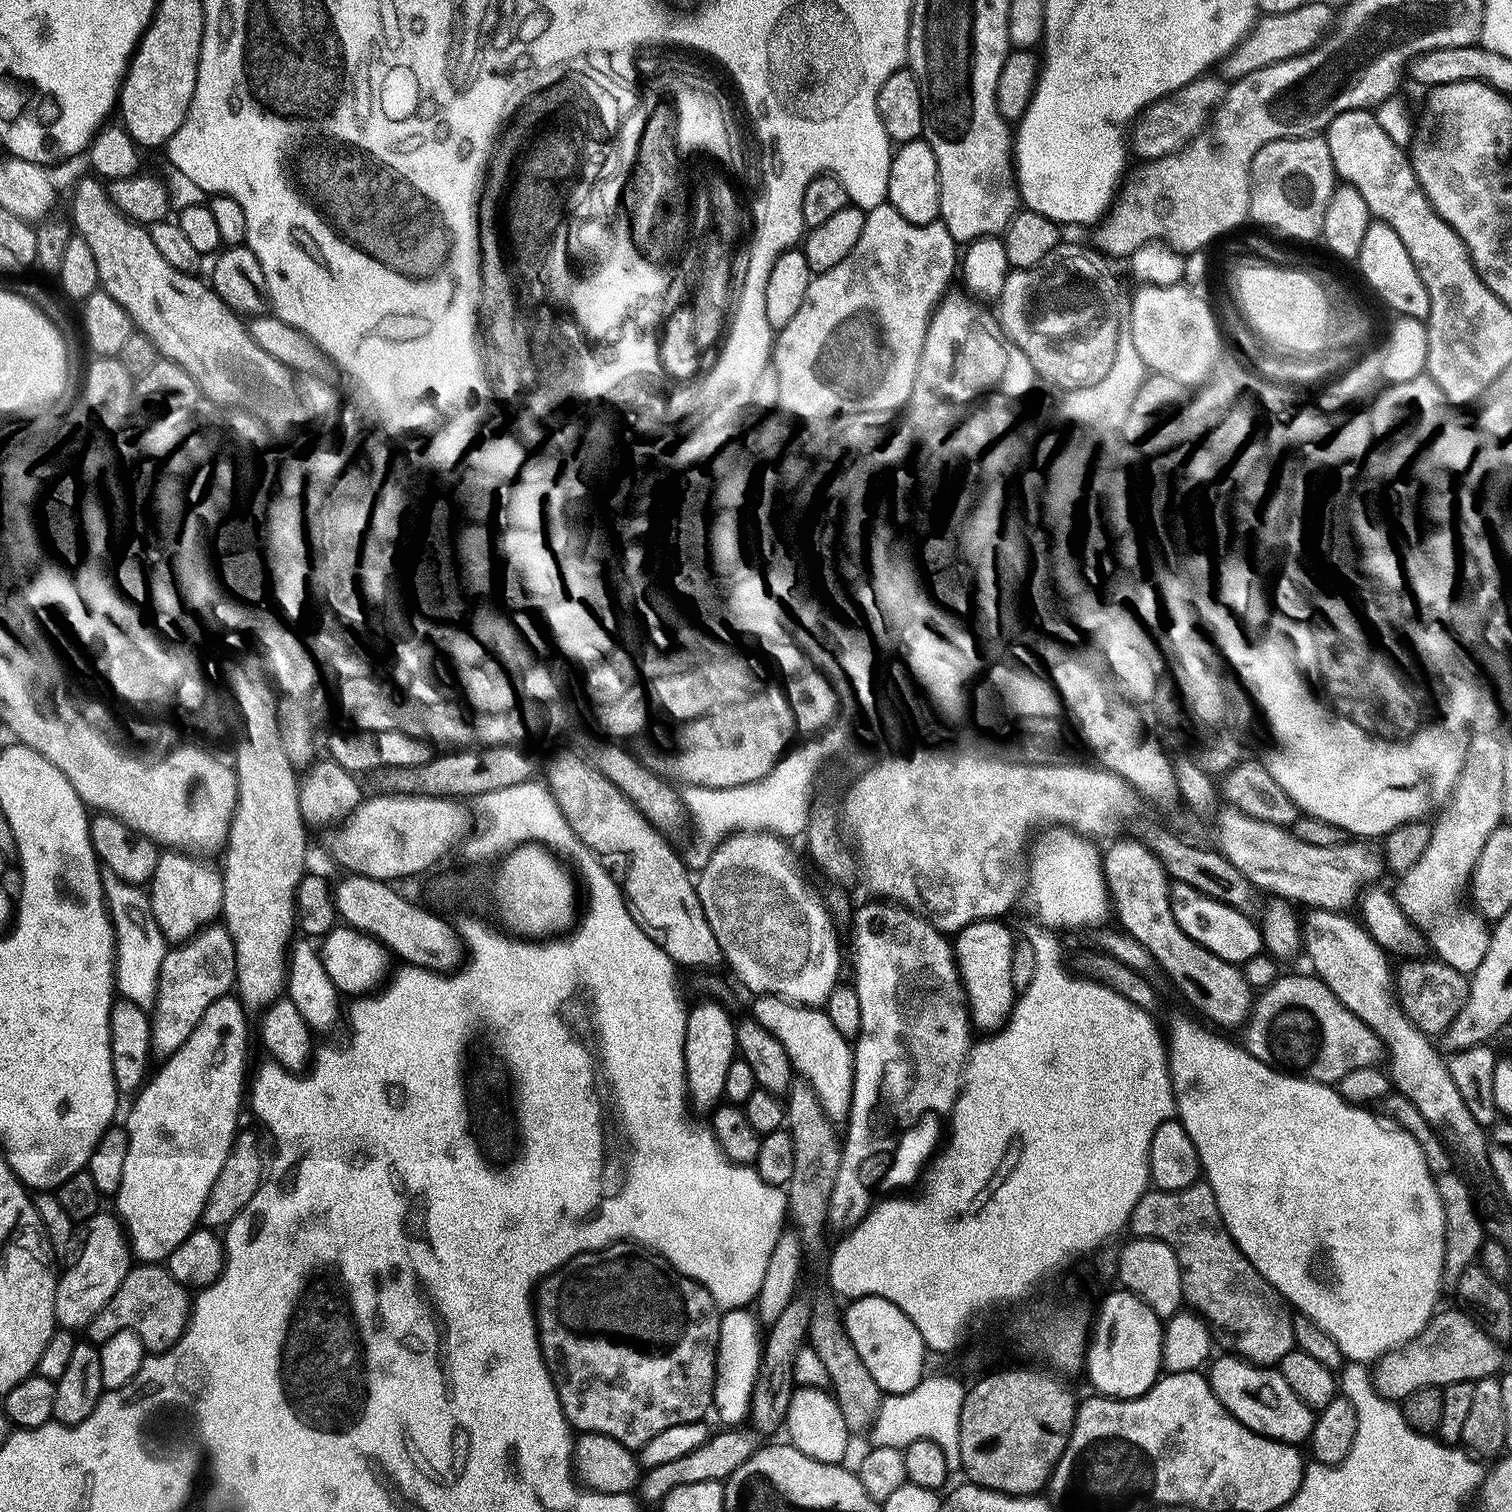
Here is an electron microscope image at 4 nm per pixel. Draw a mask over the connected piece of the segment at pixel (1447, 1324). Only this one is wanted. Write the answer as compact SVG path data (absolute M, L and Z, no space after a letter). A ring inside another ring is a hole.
M1437 1311L1413 1340L1406 1341L1402 1347L1390 1350L1375 1361L1370 1375L1380 1396L1402 1402L1419 1388L1434 1388L1463 1380L1475 1382L1497 1375L1505 1367L1501 1341L1487 1336L1467 1311L1459 1311Z

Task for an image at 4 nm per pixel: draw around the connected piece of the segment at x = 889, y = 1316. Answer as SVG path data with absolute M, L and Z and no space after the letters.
M861 1296L849 1304L852 1305L842 1312L844 1329L854 1350L858 1350L858 1358L870 1370L870 1378L878 1382L881 1393L902 1395L914 1390L926 1376L924 1339L914 1322L894 1302L881 1296Z

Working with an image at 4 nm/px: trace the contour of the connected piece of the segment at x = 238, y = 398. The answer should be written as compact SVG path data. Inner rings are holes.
M88 174L85 180L77 182L76 193L72 196L70 224L75 235L81 236L86 246L90 246L94 262L98 262L98 278L102 291L110 294L114 302L124 307L133 325L143 336L148 336L150 342L154 342L157 353L163 359L178 362L178 366L182 366L182 370L186 370L186 374L194 378L205 401L254 414L273 434L292 432L296 424L304 424L310 420L310 413L298 395L297 381L292 381L293 370L278 362L278 358L262 350L262 346L258 346L258 342L250 338L245 321L225 304L224 299L211 286L205 281L203 284L202 281L187 276L182 269L175 268L160 253L155 238L148 233L151 231L143 224L135 224L126 219L112 205L108 200L107 187L95 175Z

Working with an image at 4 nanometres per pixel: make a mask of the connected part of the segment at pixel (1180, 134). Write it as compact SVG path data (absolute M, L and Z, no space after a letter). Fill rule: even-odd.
M1205 74L1199 80L1192 81L1185 88L1170 93L1163 100L1158 100L1144 109L1130 128L1131 151L1135 155L1137 152L1141 156L1139 159L1144 162L1180 151L1184 145L1205 131L1210 117L1223 101L1220 99L1224 96L1224 88L1226 92L1225 81L1219 75Z

